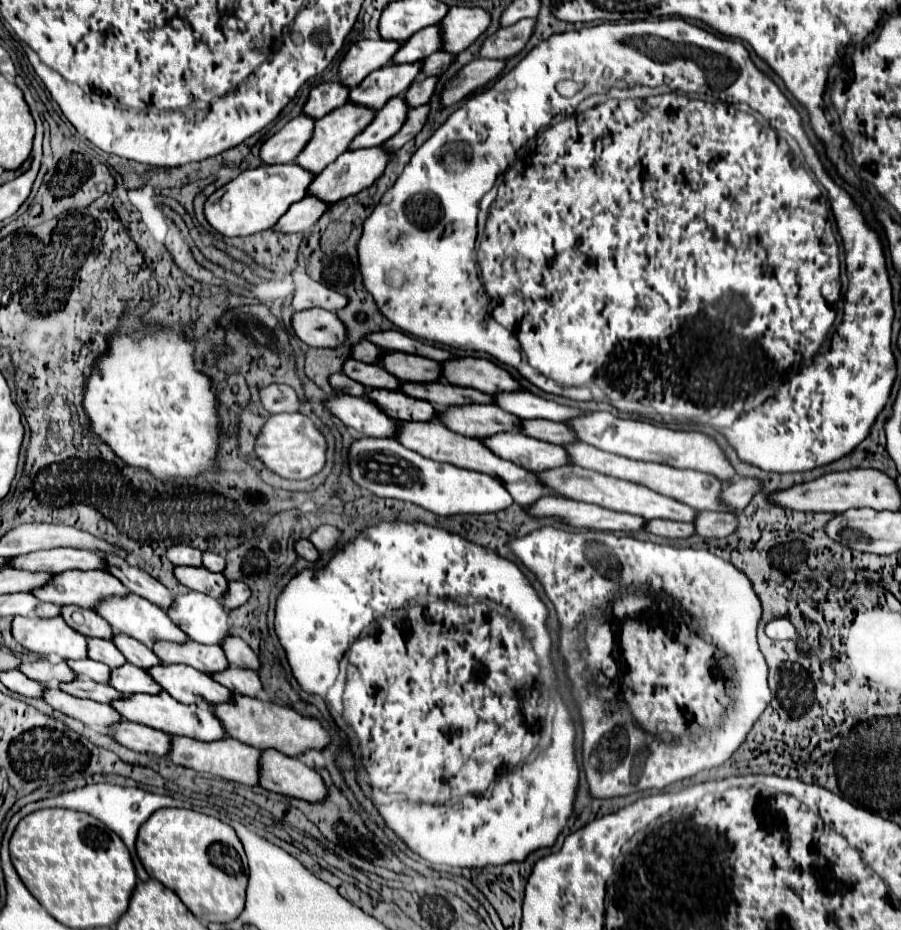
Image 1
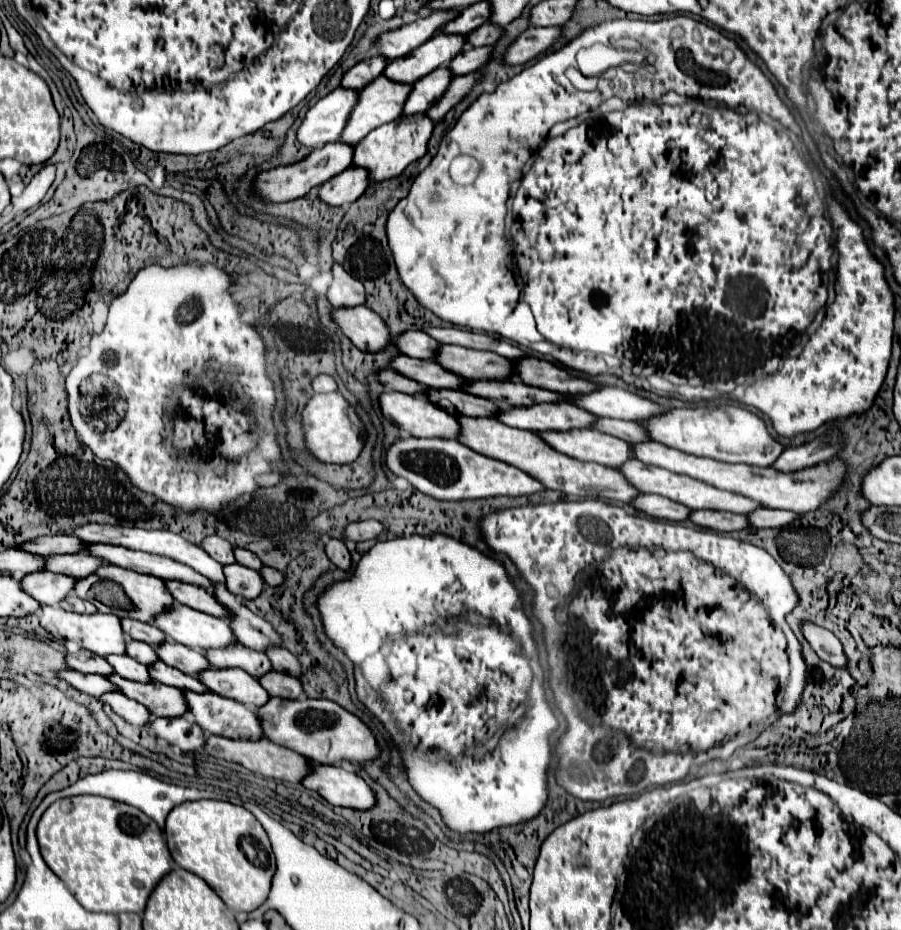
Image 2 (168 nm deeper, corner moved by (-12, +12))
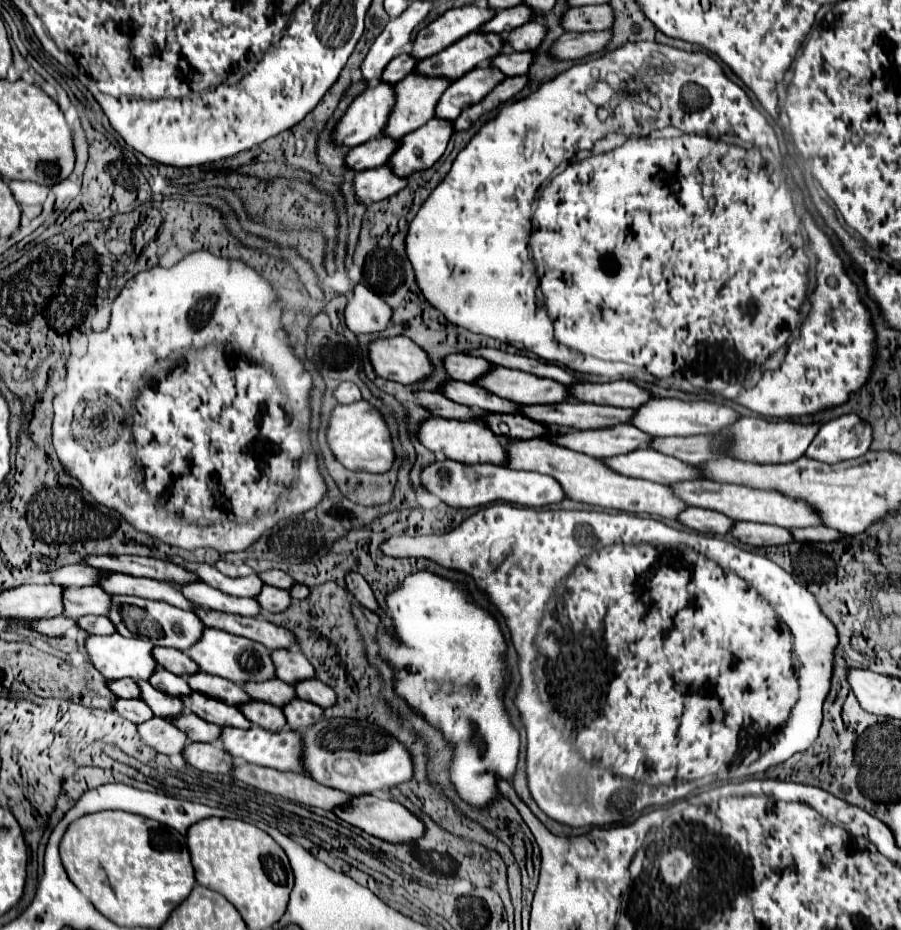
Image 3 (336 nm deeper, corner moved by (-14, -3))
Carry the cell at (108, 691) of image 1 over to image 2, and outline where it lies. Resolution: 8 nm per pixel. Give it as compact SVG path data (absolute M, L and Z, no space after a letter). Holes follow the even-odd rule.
M113 674L107 676L107 680L113 680L117 688L127 696L137 702L141 702L153 716L183 716L187 712L187 704L183 698L183 692L173 686L149 682L149 684L137 684L129 680L121 680L121 676Z

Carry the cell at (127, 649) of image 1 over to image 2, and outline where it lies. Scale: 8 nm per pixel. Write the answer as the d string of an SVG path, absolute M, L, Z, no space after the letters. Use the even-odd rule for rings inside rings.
M167 642L165 644L155 644L153 650L157 650L157 656L161 662L179 668L185 674L195 676L197 672L209 668L209 662L203 658L201 652L193 650L193 648L185 648L183 644L177 642Z

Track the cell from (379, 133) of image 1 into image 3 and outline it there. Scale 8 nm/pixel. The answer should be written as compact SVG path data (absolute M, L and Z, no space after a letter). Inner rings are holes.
M491 65L471 69L467 75L455 79L451 87L443 93L437 105L437 117L455 121L463 109L485 99L487 93L493 91L505 77L507 75L503 75L499 69Z

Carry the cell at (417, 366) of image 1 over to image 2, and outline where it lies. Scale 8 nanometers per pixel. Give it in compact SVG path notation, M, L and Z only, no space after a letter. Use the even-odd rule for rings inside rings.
M441 346L437 348L435 358L449 372L457 372L457 376L465 380L493 380L493 378L509 378L513 362L497 356L493 352L479 352L461 346Z

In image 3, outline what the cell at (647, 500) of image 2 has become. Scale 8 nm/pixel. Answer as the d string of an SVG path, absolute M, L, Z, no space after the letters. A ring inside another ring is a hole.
M689 507L679 515L679 521L699 533L711 533L711 535L727 535L735 521L719 511L701 509L701 507Z

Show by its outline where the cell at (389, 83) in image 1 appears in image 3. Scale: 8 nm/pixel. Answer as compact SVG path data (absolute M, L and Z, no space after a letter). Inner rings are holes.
M475 31L475 33L465 35L463 39L455 41L451 47L443 49L441 53L421 59L415 71L423 73L423 75L459 79L473 67L491 61L495 55L499 55L503 51L503 47L505 47L505 43L503 43L501 35Z

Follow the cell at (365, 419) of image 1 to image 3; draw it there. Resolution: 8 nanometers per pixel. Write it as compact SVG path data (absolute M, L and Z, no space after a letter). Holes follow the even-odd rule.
M433 417L421 425L419 439L437 457L447 457L459 463L493 463L493 465L507 463L507 439L495 435L485 423L481 425L479 421L455 421L455 419Z

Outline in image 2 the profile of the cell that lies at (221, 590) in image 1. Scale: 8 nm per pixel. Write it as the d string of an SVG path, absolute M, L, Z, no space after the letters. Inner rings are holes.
M225 564L225 586L231 594L239 594L245 598L255 598L263 590L263 580L257 570L245 568L241 564Z

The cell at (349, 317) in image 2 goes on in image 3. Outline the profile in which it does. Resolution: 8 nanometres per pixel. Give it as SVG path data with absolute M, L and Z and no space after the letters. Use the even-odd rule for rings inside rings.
M407 337L377 339L369 347L369 357L375 373L403 385L413 385L433 373L429 355Z

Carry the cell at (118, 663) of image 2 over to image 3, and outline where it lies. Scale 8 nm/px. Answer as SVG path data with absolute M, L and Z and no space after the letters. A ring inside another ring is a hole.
M137 681L141 687L141 699L153 709L153 713L161 719L175 719L177 715L185 713L183 701L179 697L167 695L163 691L157 691L155 687L151 687L149 681Z

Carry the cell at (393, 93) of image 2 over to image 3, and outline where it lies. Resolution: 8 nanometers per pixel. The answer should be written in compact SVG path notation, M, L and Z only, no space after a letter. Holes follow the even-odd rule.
M411 71L395 85L397 103L383 135L401 139L403 135L423 127L435 117L435 107L449 83L451 79L437 79L433 75L419 75Z

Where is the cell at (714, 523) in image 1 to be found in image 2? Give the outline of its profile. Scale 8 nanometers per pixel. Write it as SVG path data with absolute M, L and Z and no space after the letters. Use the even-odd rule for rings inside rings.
M759 508L757 512L749 512L749 524L751 528L773 528L773 526L785 526L789 524L797 514L785 512L785 510L769 510L769 508Z

